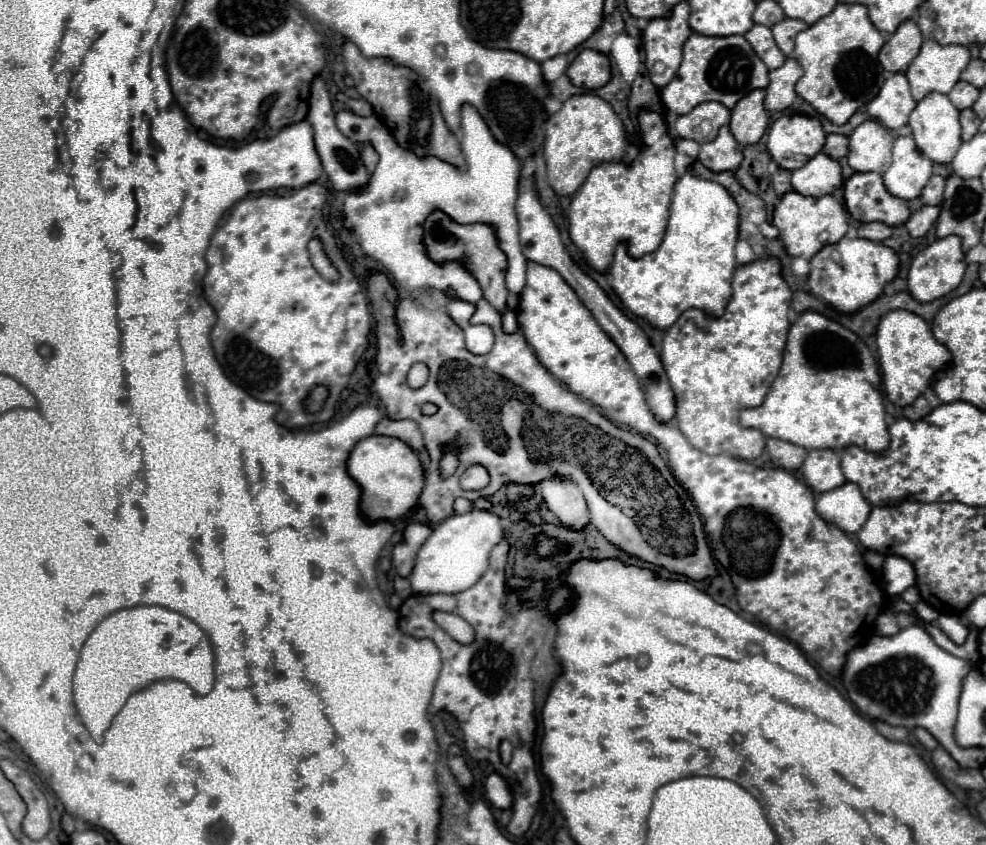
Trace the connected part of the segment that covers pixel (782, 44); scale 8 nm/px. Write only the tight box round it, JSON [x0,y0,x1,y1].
[772,18,806,56]

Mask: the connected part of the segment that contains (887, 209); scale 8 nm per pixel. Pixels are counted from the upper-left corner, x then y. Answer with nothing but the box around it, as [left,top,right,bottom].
[844,172,910,226]

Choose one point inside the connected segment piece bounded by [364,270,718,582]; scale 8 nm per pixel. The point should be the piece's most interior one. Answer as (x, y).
(502, 410)

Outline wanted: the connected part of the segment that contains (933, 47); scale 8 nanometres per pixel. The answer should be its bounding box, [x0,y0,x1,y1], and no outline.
[906,40,970,100]

